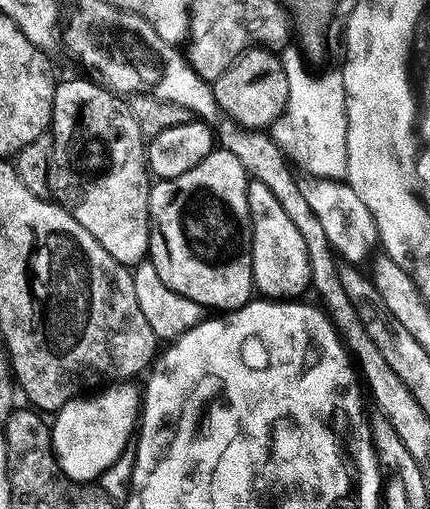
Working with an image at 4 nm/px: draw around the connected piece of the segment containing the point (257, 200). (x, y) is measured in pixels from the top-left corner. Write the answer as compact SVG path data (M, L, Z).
M250 179L248 185L248 209L252 225L252 269L254 286L259 296L271 301L294 301L310 287L310 262L308 249L304 249L304 237L296 229L292 217L284 211L284 205L276 199L268 185Z

